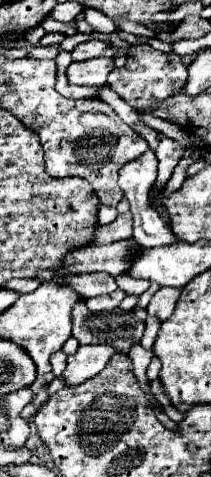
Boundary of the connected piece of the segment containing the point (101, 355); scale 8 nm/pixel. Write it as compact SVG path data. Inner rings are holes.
M85 345L79 347L75 355L67 357L67 367L61 373L65 385L75 387L91 377L95 377L111 359L115 349L111 345Z

